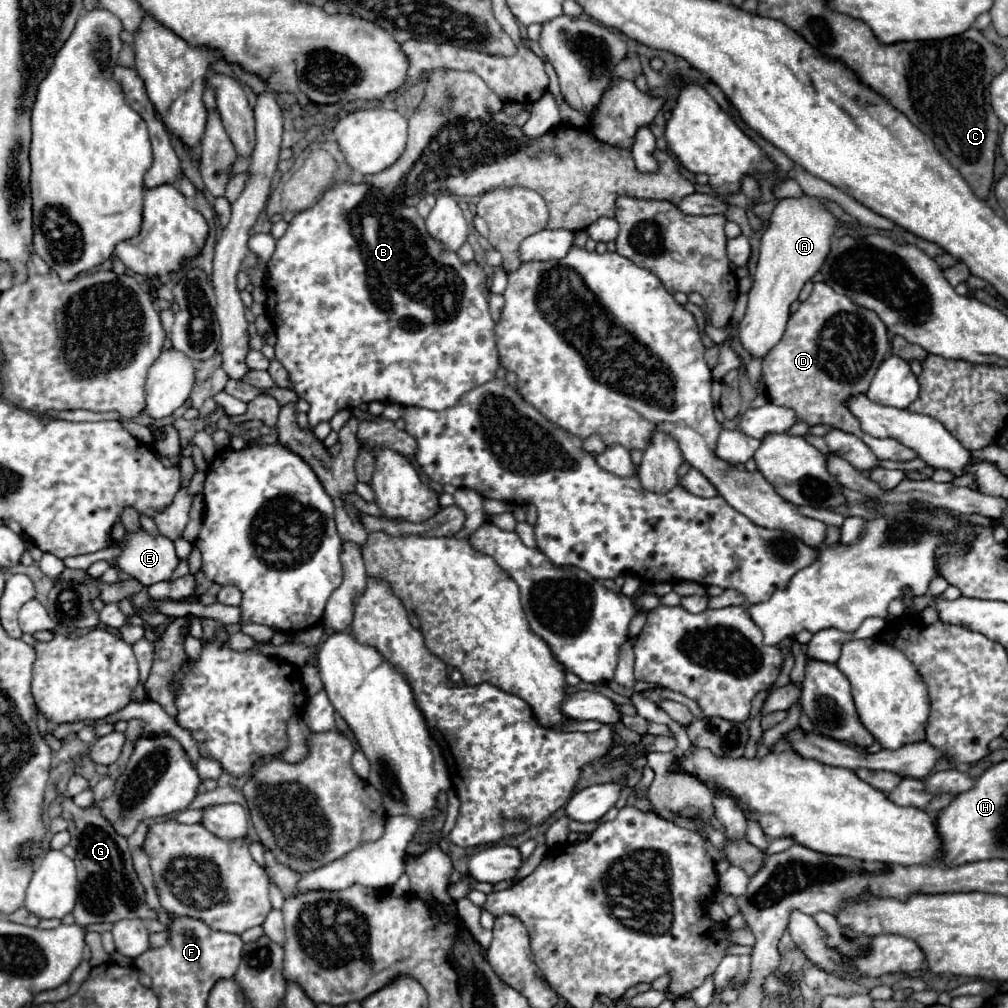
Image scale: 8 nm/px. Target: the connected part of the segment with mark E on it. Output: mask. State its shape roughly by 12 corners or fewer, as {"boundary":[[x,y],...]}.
{"boundary":[[112,526],[114,566],[144,586],[178,566],[172,540]]}

